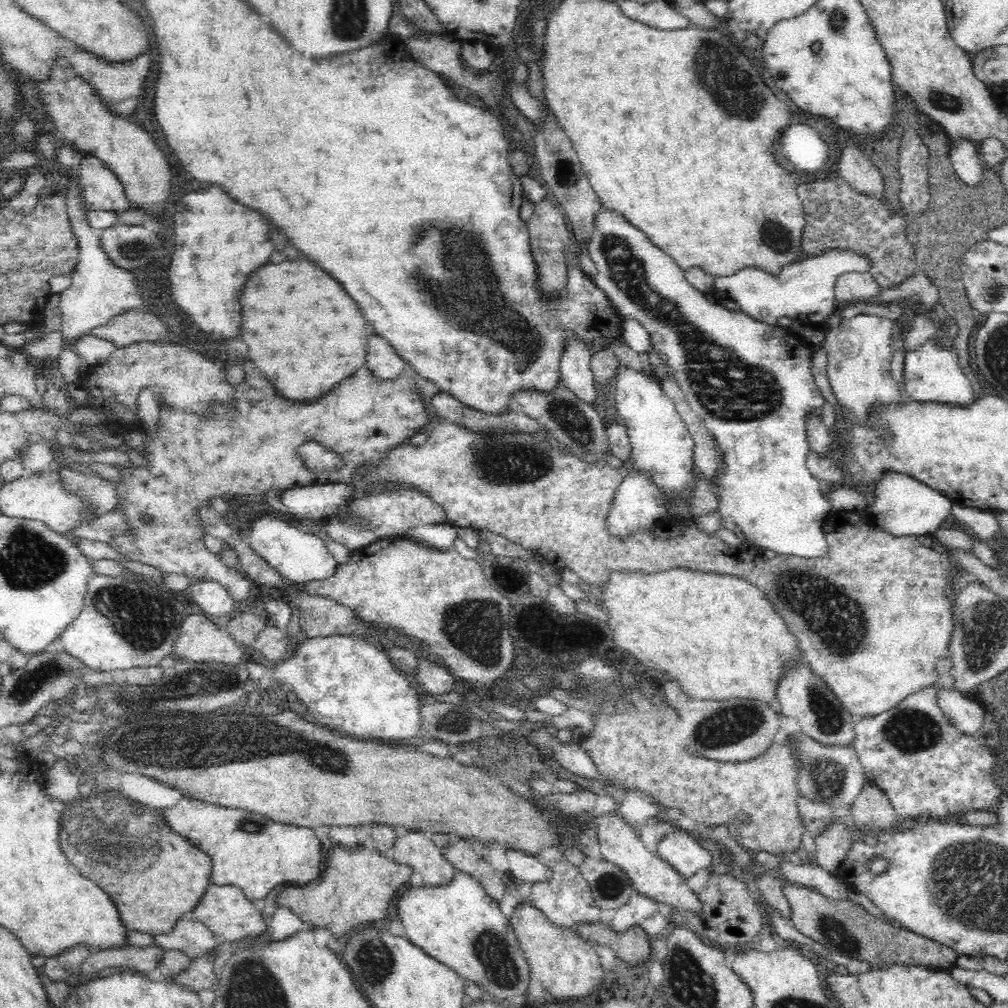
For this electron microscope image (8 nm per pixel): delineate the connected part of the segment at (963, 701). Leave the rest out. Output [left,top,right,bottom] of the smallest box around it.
[937,686,986,738]

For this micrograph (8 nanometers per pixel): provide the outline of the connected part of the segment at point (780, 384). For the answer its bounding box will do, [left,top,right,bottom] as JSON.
[587,207,832,558]

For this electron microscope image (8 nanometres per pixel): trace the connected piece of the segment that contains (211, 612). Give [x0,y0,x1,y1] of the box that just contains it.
[188,580,235,618]

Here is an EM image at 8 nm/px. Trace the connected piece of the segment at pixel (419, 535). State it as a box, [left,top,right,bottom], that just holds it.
[404,522,458,552]

